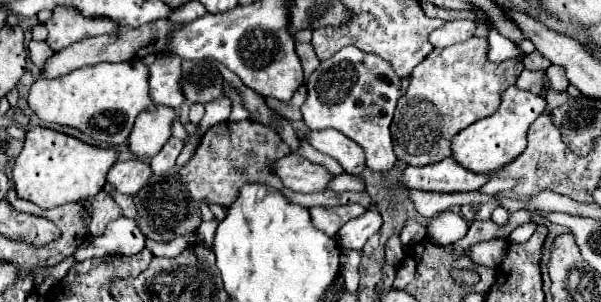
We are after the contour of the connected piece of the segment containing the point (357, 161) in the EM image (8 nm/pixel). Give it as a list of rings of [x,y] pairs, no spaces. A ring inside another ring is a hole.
[[[336,129],[308,131],[308,135],[304,139],[320,153],[334,157],[348,173],[354,173],[354,175],[362,173],[362,169],[366,165],[364,151],[360,149],[360,145],[350,141],[344,133],[340,133]]]

